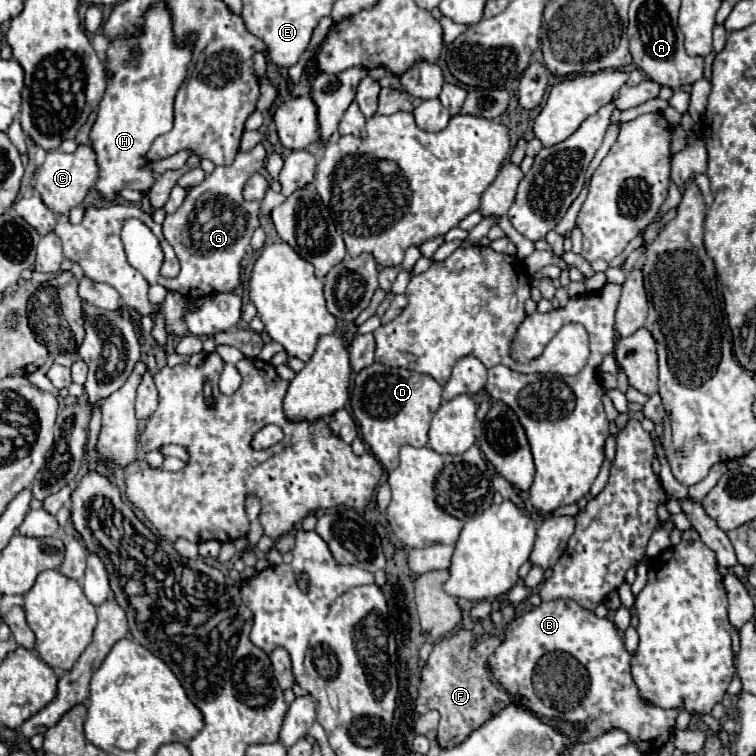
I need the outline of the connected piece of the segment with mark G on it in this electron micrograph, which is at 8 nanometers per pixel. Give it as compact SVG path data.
M262 143L249 153L239 153L229 167L217 167L203 183L191 187L183 205L165 217L163 235L175 249L181 271L177 277L158 279L158 284L187 299L197 299L215 291L231 291L241 283L239 261L245 255L253 229L259 225L259 203L245 201L241 189L264 166L266 157Z

